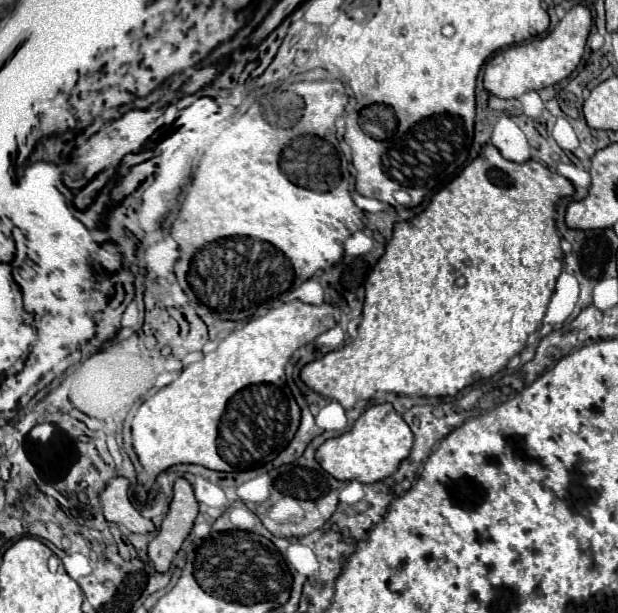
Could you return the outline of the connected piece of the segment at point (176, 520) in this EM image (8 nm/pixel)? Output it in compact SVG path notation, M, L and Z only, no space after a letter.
M177 478L169 512L157 536L149 542L149 558L159 572L169 570L177 550L191 532L197 514L199 514L199 504L193 494L193 486L185 478Z

